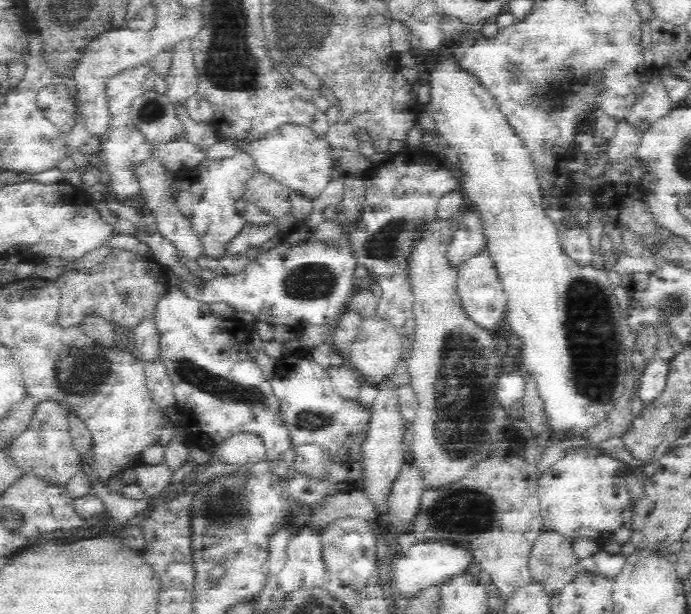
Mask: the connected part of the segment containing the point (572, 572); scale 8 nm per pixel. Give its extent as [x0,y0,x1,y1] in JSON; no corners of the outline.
[528,530,584,595]

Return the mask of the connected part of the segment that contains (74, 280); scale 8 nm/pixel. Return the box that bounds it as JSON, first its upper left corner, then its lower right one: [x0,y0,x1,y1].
[55,249,171,334]

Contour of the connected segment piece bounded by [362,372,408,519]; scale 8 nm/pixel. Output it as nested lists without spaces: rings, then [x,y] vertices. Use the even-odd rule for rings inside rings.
[[[393,372],[386,376],[386,380],[382,380],[376,387],[378,389],[378,396],[376,396],[373,405],[371,406],[371,424],[368,425],[366,441],[364,441],[364,460],[363,469],[365,470],[365,478],[367,478],[367,485],[363,486],[363,492],[370,497],[370,501],[374,503],[374,507],[382,514],[385,519],[387,514],[387,501],[392,488],[392,482],[398,476],[398,470],[402,468],[402,464],[406,461],[406,451],[404,451],[405,444],[402,442],[404,436],[404,429],[408,426],[405,424],[403,416],[401,415],[398,402],[398,389],[388,377]]]

